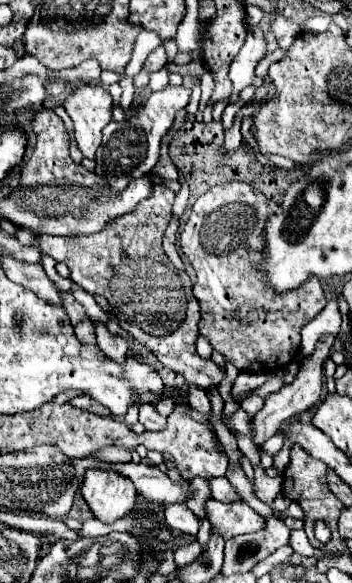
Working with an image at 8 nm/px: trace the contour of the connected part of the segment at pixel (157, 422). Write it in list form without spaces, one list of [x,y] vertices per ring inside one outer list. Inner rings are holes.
[[[144,404],[140,408],[140,422],[144,424],[146,430],[162,430],[168,424],[166,416],[158,414],[158,410],[154,406],[150,406],[150,404]]]

